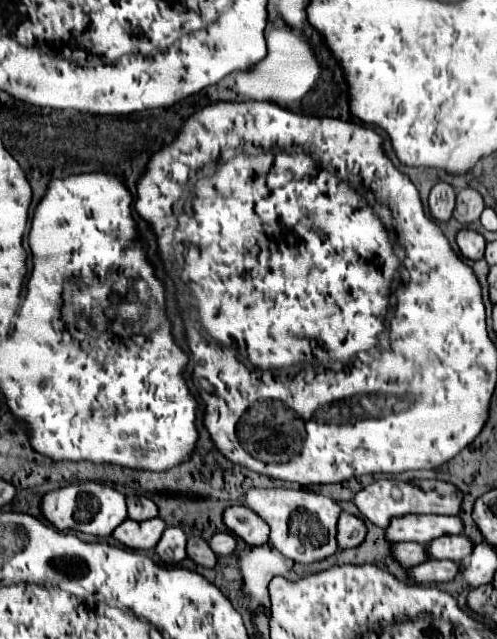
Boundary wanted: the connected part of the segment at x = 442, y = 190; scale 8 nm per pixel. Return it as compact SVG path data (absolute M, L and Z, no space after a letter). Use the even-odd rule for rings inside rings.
M437 183L429 195L429 213L435 221L445 223L451 219L455 207L455 191L449 183Z

